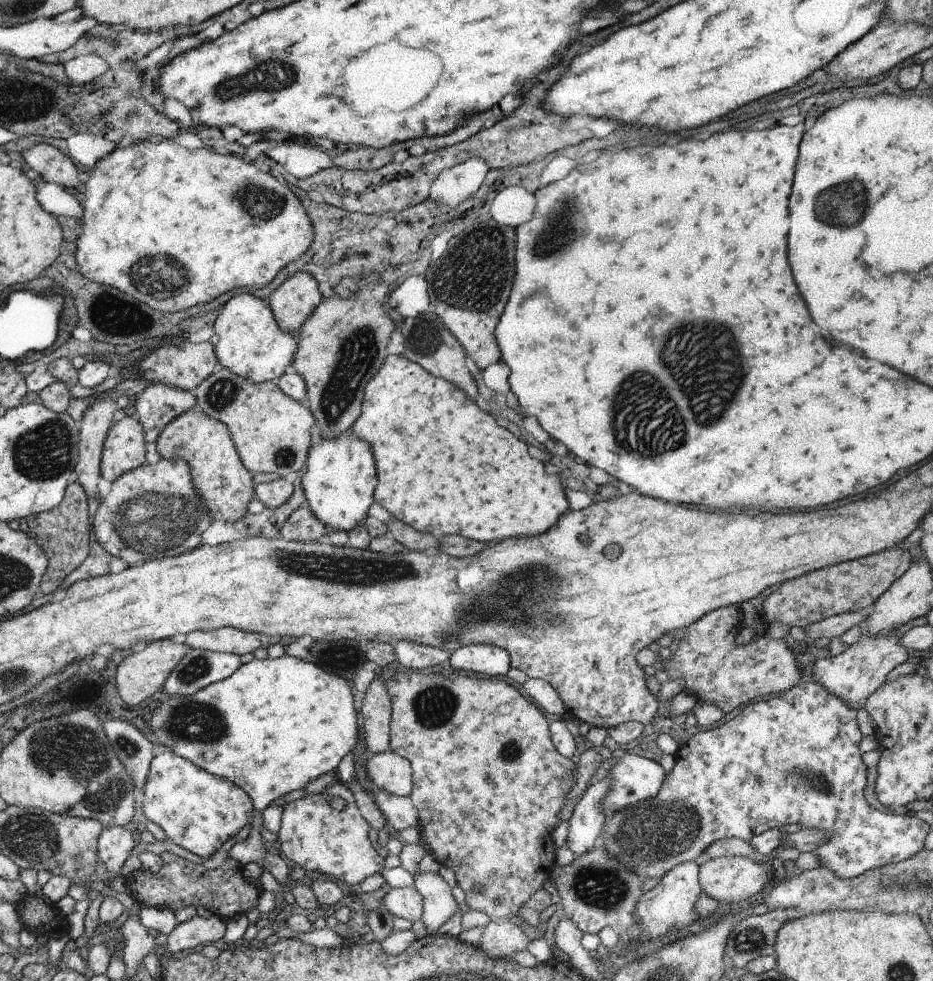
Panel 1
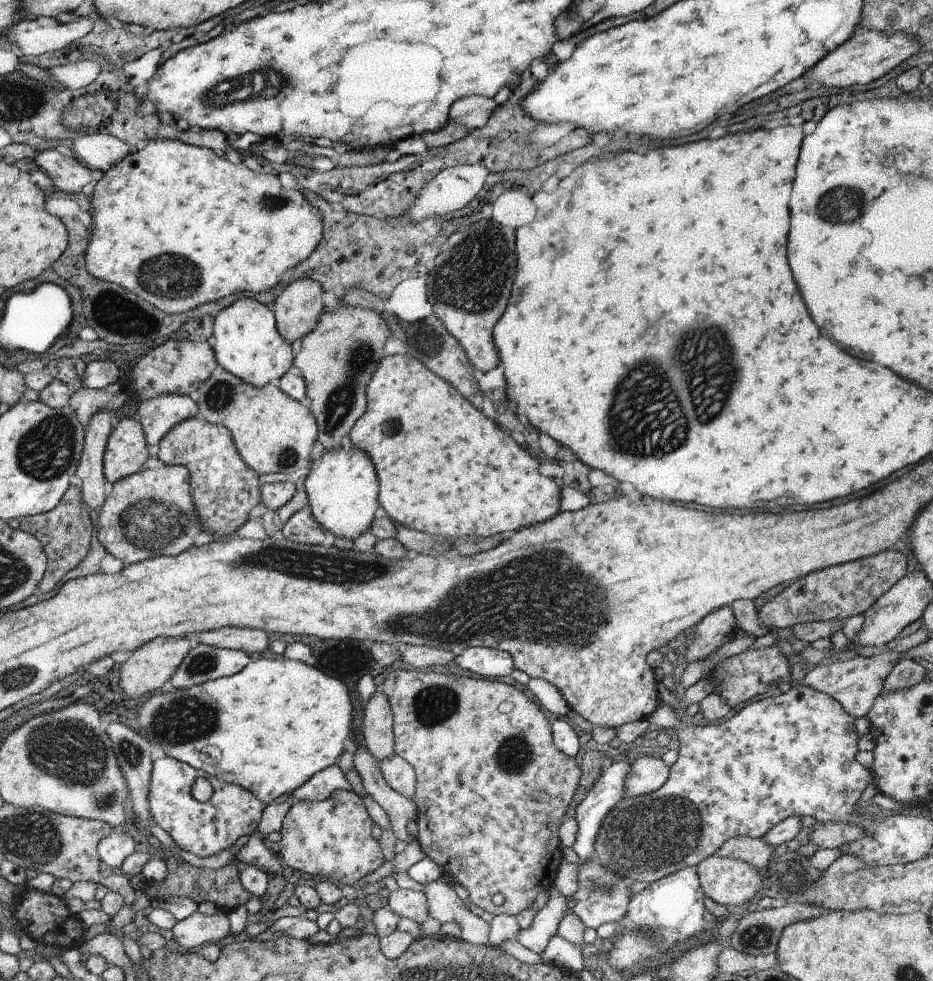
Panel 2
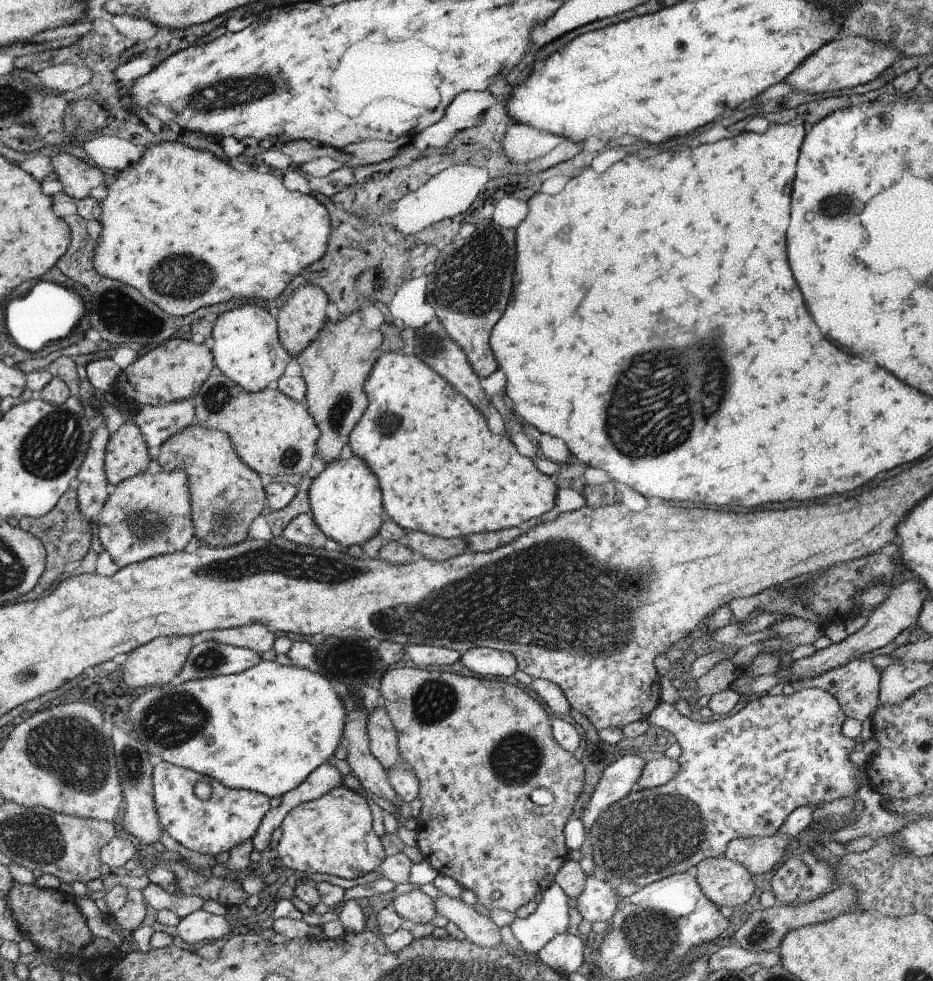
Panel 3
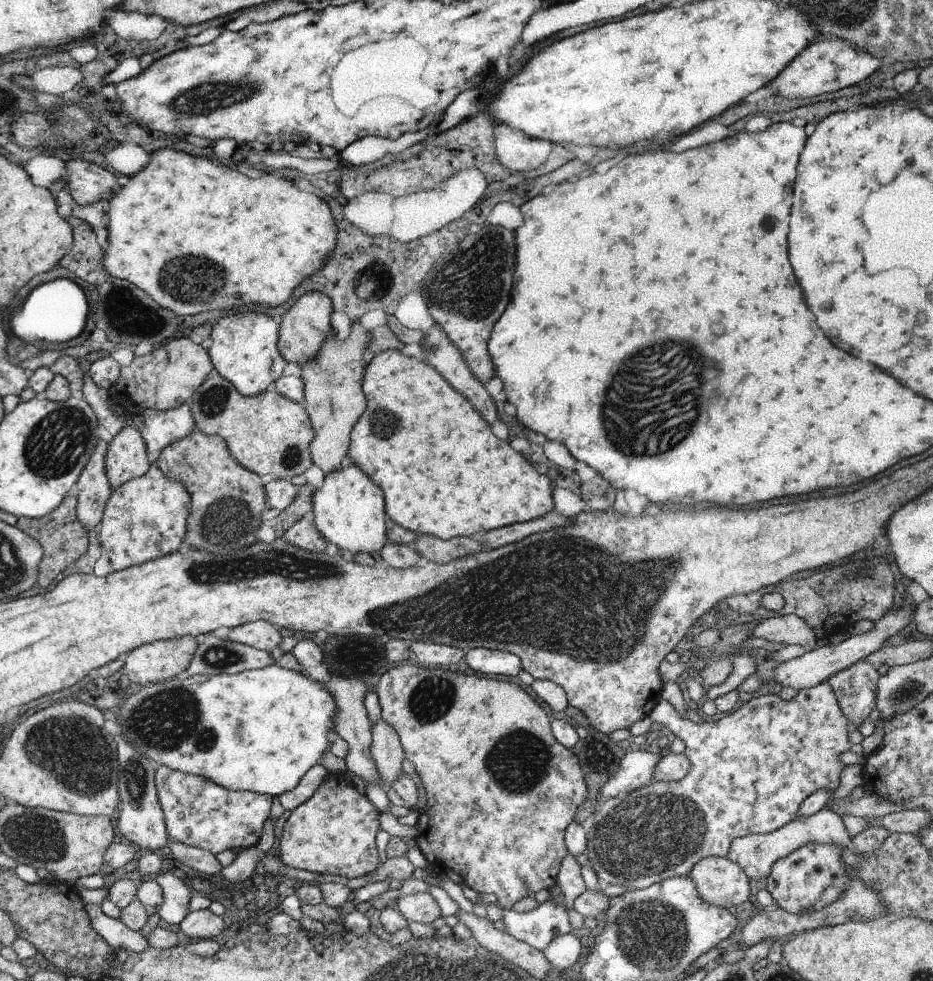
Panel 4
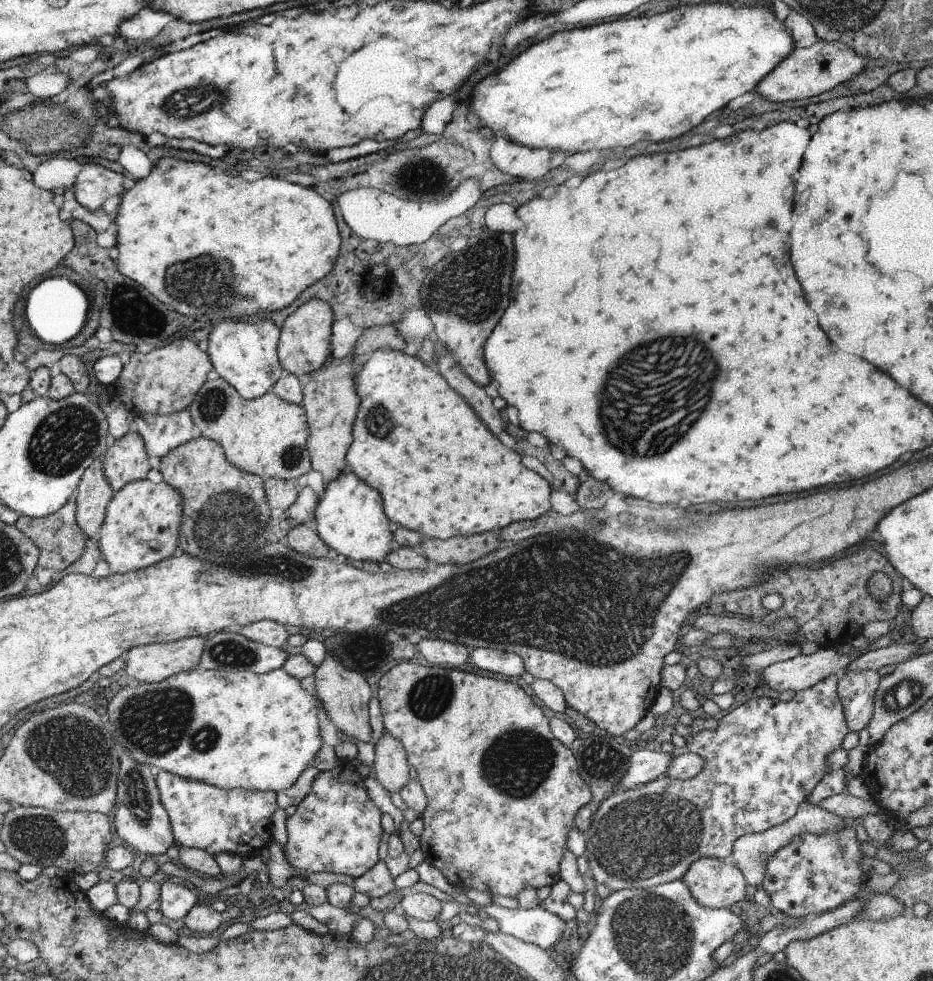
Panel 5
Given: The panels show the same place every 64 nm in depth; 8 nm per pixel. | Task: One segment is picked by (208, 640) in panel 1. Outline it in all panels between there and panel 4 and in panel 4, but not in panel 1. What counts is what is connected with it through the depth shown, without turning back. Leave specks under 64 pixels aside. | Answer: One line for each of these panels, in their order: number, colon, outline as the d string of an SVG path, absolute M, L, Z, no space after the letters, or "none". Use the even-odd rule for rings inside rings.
2: M219 628L213 632L197 634L199 646L213 646L221 650L237 650L245 654L259 654L267 648L267 636L263 630L251 628Z
3: M251 624L251 626L243 626L243 628L229 628L229 630L215 630L215 632L211 632L209 638L211 638L211 642L233 646L233 648L253 650L257 654L271 650L273 640L275 640L273 632L261 624Z
4: M259 620L259 622L249 622L249 624L243 624L239 628L229 630L225 640L231 640L235 644L245 644L245 646L257 648L261 652L269 652L277 646L279 638L281 636L273 624Z

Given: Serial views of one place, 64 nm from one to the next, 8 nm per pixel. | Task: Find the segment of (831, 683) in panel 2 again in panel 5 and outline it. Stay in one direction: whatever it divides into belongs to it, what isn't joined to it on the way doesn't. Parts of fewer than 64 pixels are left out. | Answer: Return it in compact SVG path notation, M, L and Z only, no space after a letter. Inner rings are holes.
M861 670L861 672L843 672L837 680L837 696L841 700L845 722L849 732L859 732L865 728L873 716L875 692L879 688L881 676L877 670Z

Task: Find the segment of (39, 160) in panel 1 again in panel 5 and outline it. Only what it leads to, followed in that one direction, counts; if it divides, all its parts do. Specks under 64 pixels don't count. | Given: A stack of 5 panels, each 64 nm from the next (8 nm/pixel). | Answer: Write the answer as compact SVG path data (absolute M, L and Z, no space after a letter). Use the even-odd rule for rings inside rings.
M81 164L81 170L73 182L75 200L95 212L95 210L107 210L127 188L127 178L119 172L111 172L101 168L99 164Z

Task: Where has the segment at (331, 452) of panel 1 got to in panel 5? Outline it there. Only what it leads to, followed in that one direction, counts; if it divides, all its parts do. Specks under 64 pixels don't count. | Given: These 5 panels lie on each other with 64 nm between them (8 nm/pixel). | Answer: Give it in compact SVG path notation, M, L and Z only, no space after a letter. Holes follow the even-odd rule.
M343 472L325 484L325 492L315 504L313 528L327 548L337 552L339 560L347 560L351 564L359 564L361 560L373 560L379 564L385 562L391 552L387 544L393 536L389 532L389 518L383 512L383 498L375 488L351 472Z

